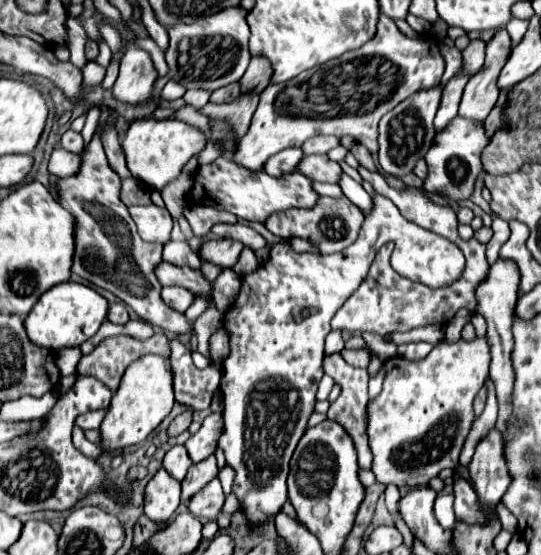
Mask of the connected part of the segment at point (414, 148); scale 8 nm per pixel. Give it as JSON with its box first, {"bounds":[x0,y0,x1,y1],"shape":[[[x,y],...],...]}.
{"bounds":[378,86,442,176],"shape":[[[436,86],[432,90],[422,90],[416,92],[412,98],[400,102],[394,110],[390,110],[382,120],[380,120],[380,136],[378,136],[378,166],[382,172],[390,176],[406,176],[414,170],[416,162],[426,156],[428,148],[434,142],[434,116],[440,104],[440,94],[442,90]]]}

